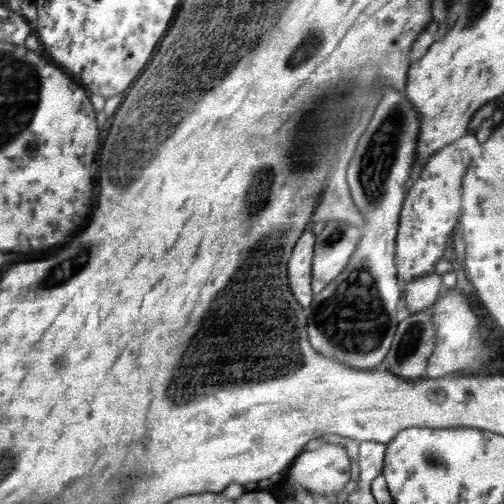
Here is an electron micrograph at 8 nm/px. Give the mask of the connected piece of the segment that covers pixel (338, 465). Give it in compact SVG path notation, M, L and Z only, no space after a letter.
M324 443L322 447L302 451L284 474L290 486L296 489L305 489L313 496L321 495L335 501L338 494L344 490L350 478L350 462L347 450L341 444Z

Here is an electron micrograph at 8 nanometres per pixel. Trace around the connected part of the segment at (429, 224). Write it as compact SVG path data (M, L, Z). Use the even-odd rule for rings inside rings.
M465 134L456 139L456 142L447 144L444 148L439 148L421 167L420 171L408 185L408 191L402 205L399 216L398 234L395 240L395 265L397 268L397 279L400 290L404 292L404 286L410 284L410 281L420 277L432 274L433 264L442 258L445 251L445 244L451 238L454 227L459 221L463 178L470 164L474 160L472 150L480 150L480 144L475 135Z

